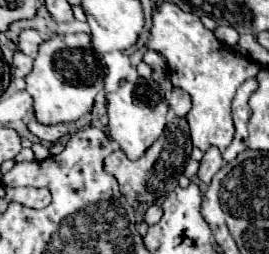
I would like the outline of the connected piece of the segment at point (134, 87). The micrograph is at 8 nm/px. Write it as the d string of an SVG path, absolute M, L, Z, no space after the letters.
M137 78L135 82L127 80L107 96L109 136L121 146L121 150L127 154L129 160L137 160L163 134L163 128L167 124L167 110L169 106L165 96L157 92L157 88L149 86L147 80L143 78Z

